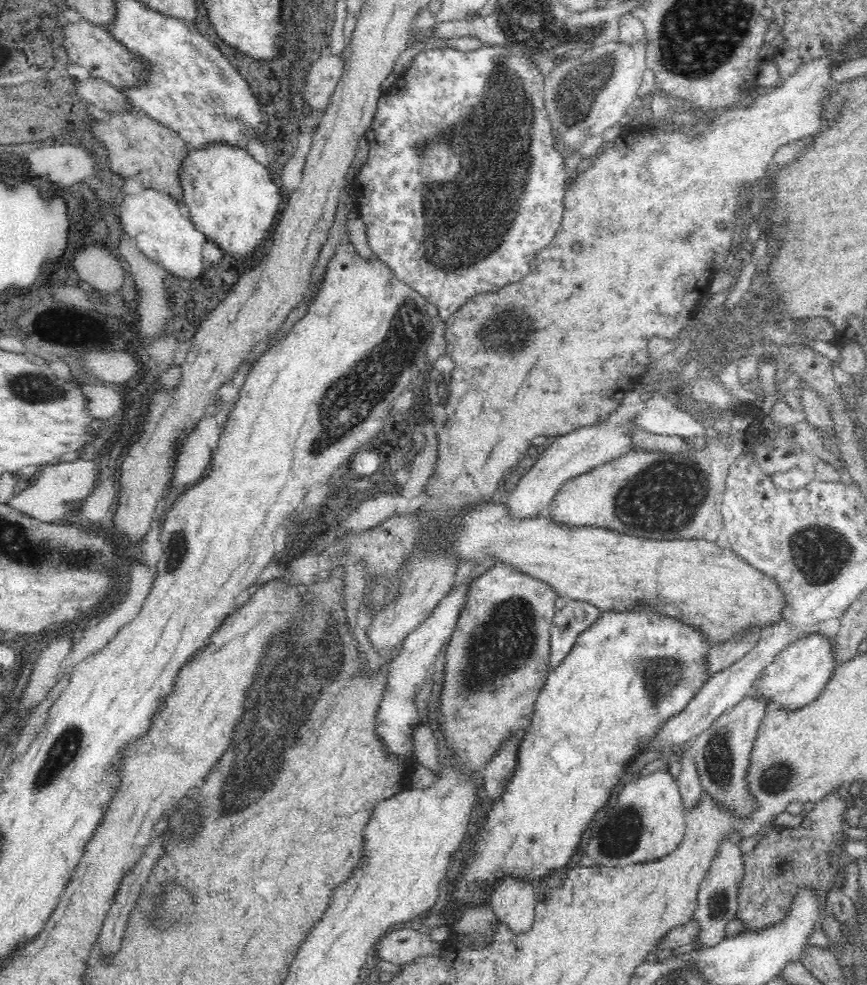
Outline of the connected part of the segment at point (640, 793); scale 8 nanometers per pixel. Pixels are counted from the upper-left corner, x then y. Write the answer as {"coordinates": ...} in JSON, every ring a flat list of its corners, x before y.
{"coordinates":[[668,767,664,772,659,768,645,777,640,776,637,780,624,785,618,794,616,804,612,806,608,803,597,812,586,832,588,836,586,855,597,860,598,864,607,867,624,867,629,864,658,860,678,848,678,844,684,838,685,828,685,808,678,783,668,772]]}

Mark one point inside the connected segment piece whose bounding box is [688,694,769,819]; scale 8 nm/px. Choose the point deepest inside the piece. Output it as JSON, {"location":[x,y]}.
{"location":[722,752]}

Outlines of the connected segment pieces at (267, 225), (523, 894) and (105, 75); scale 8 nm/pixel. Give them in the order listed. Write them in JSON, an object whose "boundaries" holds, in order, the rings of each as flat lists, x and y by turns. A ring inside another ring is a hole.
{"boundaries":[[[222,142,206,144,203,149,190,148,180,168,180,184,184,209,194,222,194,227,217,245,229,261,241,262,242,258,250,258,254,251,266,246,282,205,282,195,280,188,272,181,268,168,258,163,247,150]],[[504,876,494,882,489,894,490,905,499,922,517,934,530,930,540,898,536,883]],[[86,19,69,22,62,30,63,46,72,63,84,67,94,78,100,78,114,88,132,88,144,84,146,80,146,64,138,55,132,54,128,48,122,46,114,35,102,25,94,24]]]}

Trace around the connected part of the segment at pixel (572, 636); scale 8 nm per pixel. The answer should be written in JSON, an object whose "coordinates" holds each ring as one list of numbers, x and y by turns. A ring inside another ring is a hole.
{"coordinates":[[574,599,567,600,564,607,556,610,551,624,548,674,568,656,578,636,590,628,598,616,602,616,602,611,592,603]]}

